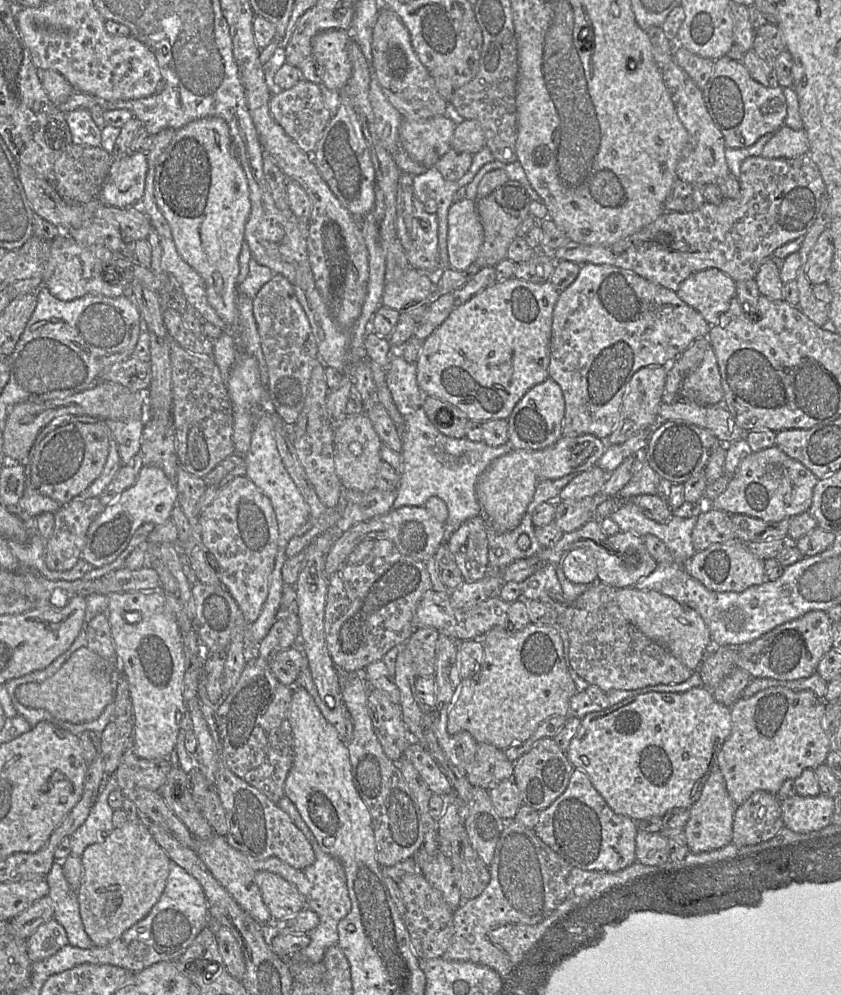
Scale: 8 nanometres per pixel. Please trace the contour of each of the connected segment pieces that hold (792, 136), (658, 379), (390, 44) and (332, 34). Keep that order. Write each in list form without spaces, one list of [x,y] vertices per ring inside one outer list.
[[[781,126],[764,145],[761,156],[764,158],[795,158],[809,153],[809,142],[803,129],[793,130]]]
[[[664,366],[642,367],[633,374],[623,395],[619,420],[612,433],[605,440],[607,445],[622,444],[639,432],[652,431],[658,420],[659,406],[663,402],[666,376],[667,368]]]
[[[382,7],[372,34],[372,71],[388,101],[398,110],[402,118],[407,120],[425,120],[435,116],[443,116],[448,102],[437,91],[433,76],[420,62],[413,46],[411,36],[403,22],[392,10]]]
[[[328,30],[312,40],[312,56],[324,69],[323,84],[333,91],[341,91],[351,76],[347,44],[352,35],[347,30]]]

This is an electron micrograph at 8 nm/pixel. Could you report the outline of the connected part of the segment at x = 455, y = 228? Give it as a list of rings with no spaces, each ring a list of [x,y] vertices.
[[[463,199],[448,210],[448,268],[464,271],[475,263],[483,243],[483,227],[476,201]]]

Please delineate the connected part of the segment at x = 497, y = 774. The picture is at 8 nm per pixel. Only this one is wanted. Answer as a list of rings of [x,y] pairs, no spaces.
[[[478,743],[473,762],[466,770],[466,776],[473,787],[490,789],[503,780],[513,778],[514,763],[509,761],[504,751],[486,743]]]

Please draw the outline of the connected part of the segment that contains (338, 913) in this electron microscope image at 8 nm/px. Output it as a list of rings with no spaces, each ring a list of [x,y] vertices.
[[[284,795],[277,804],[289,815],[299,830],[301,830],[310,842],[315,853],[314,863],[306,867],[303,871],[311,884],[311,891],[307,898],[307,908],[313,910],[318,915],[319,924],[308,933],[310,943],[299,952],[298,956],[312,963],[322,962],[327,949],[338,945],[338,924],[351,910],[352,903],[348,892],[345,870],[337,858],[321,850],[317,840],[300,816],[297,808],[286,795]]]

